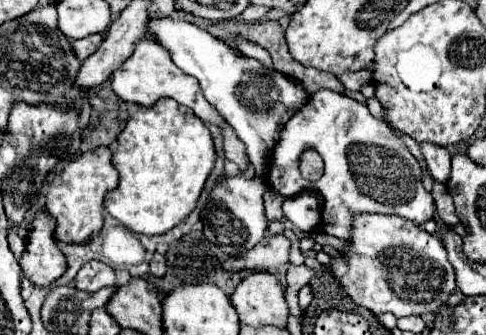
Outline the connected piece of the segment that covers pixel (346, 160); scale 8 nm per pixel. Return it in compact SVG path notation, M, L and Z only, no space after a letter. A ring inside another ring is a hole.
M322 89L310 95L308 103L284 125L276 143L266 183L280 195L292 197L310 191L322 205L322 229L338 239L350 239L350 227L358 213L398 215L424 227L434 219L436 205L422 185L422 169L408 147L392 133L392 129L370 115L368 107L334 91ZM314 147L324 159L324 175L318 181L304 181L298 171L302 149Z

